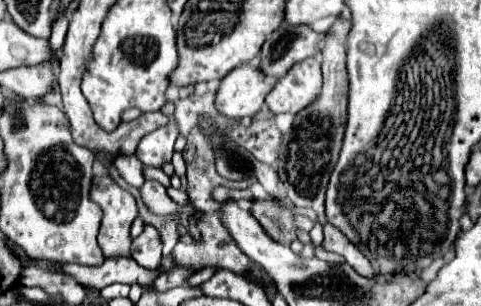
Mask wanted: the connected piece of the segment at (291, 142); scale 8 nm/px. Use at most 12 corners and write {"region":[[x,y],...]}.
{"region":[[327,32],[323,90],[281,142],[289,200],[325,226],[325,190],[347,124],[345,38]]}

